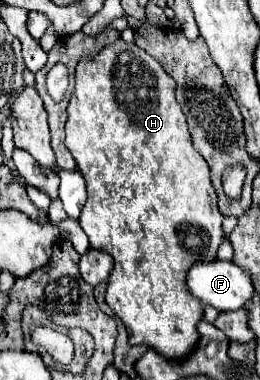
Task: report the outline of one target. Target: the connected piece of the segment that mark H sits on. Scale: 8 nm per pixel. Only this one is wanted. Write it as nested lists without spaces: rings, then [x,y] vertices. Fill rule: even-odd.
[[[118,38],[114,44],[102,48],[102,52],[86,56],[78,62],[76,72],[74,72],[74,92],[70,96],[70,104],[68,104],[68,120],[66,120],[66,148],[70,150],[70,154],[76,160],[76,168],[82,172],[86,186],[88,186],[88,200],[82,208],[80,214],[80,226],[86,232],[90,246],[108,252],[114,258],[114,268],[110,272],[108,278],[108,290],[106,290],[106,302],[108,306],[120,316],[120,320],[124,322],[126,330],[128,330],[128,342],[130,344],[146,344],[152,350],[156,350],[158,354],[166,356],[166,358],[182,358],[188,356],[194,348],[194,344],[198,342],[198,332],[196,332],[196,324],[202,320],[202,304],[198,300],[194,300],[194,296],[190,296],[190,292],[186,290],[186,272],[188,268],[198,262],[198,260],[214,260],[216,258],[216,250],[220,246],[220,242],[226,238],[222,234],[222,214],[218,212],[218,198],[216,192],[210,184],[210,172],[208,172],[208,164],[206,160],[194,150],[192,142],[190,142],[190,132],[186,126],[186,116],[174,96],[176,92],[176,84],[174,80],[166,74],[166,70],[158,64],[156,58],[152,58],[150,54],[146,54],[142,48],[138,48],[136,44],[128,44],[122,38]]]

